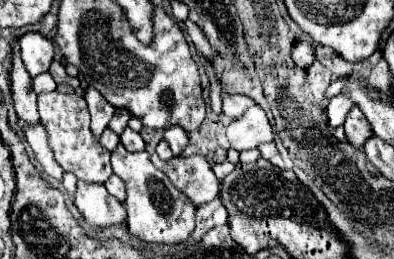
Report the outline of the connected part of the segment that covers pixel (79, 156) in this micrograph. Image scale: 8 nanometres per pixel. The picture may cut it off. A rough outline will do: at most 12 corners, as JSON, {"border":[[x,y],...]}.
{"border":[[40,94],[54,158],[88,184],[112,176],[110,152],[92,136],[86,100]]}

